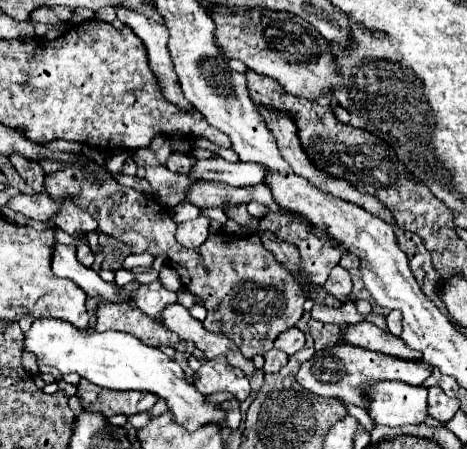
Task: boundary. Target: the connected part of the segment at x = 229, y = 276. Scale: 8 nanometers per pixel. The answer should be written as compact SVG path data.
M230 234L230 238L212 236L194 252L184 248L174 252L170 266L180 274L184 290L196 298L196 304L208 310L208 316L202 322L204 328L234 340L248 360L270 350L276 336L296 326L304 314L302 306L306 296L300 290L298 280L264 250L258 234Z

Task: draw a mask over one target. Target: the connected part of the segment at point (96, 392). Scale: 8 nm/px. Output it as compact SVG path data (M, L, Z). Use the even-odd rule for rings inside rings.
M80 380L76 396L80 398L80 404L88 412L98 412L102 416L132 416L150 412L152 406L158 402L156 394L148 392L116 392L108 388L100 388L96 384L90 384L88 380Z

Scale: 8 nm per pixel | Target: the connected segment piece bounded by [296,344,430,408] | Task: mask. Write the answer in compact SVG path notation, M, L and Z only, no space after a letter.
M336 344L322 352L316 352L312 360L304 362L296 374L296 382L304 386L308 392L318 396L338 396L356 406L366 406L368 400L362 394L362 386L366 382L384 382L398 380L408 382L412 386L420 386L430 376L430 366L426 362L406 362L388 354L364 350L352 344Z

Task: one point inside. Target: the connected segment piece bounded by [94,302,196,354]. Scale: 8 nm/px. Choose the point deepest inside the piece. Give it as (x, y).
(111, 315)

